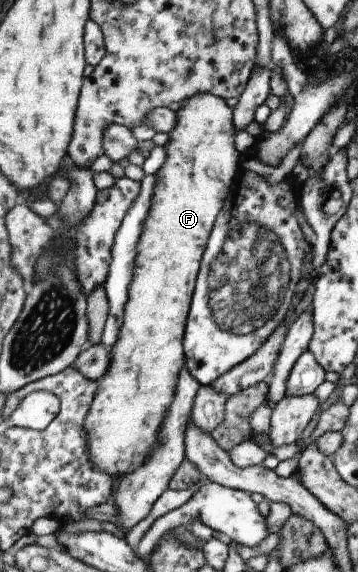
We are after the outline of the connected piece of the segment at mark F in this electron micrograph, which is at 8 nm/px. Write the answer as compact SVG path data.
M197 92L182 102L182 108L176 111L176 126L171 129L163 147L166 159L155 173L157 183L151 211L138 243L136 266L129 286L129 301L120 336L117 343L109 347L112 360L109 369L97 381L96 398L84 423L92 464L117 481L139 469L158 447L169 408L176 400L180 373L186 367L184 337L202 257L241 170L241 153L235 147L235 108L224 97L211 92Z

